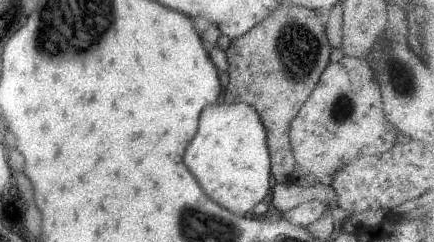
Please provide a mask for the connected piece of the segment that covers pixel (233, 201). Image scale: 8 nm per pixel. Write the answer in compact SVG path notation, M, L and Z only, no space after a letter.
M219 100L207 106L201 112L197 134L183 160L205 194L233 214L252 215L253 207L271 191L271 162L265 128L249 104L226 104Z

